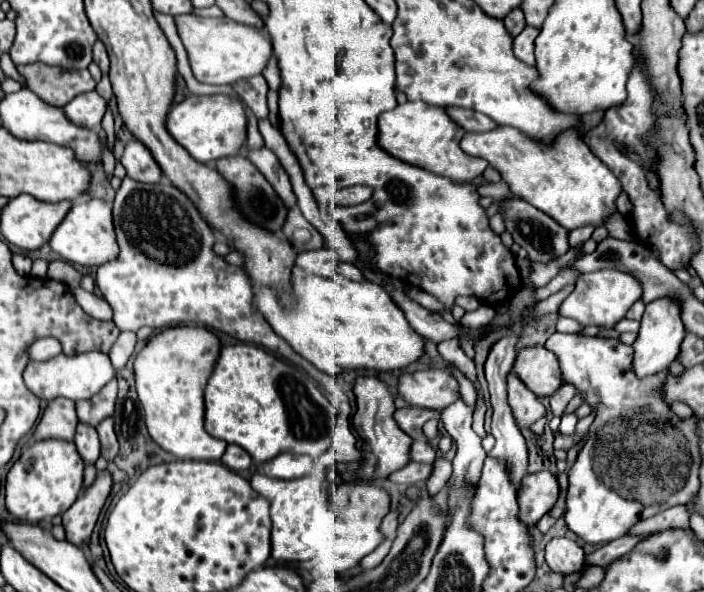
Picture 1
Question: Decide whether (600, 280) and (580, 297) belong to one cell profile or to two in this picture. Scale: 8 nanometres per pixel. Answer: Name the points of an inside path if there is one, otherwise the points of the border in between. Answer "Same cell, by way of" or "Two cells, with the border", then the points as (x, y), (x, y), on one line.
Same cell, by way of (597, 295)

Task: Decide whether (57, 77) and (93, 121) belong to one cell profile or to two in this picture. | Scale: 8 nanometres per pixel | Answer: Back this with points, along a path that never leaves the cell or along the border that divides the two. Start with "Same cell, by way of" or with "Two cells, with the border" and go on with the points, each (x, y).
Two cells, with the border (62, 108), (64, 107), (64, 105), (67, 105), (70, 101), (73, 101), (78, 95), (81, 95), (82, 93), (95, 91)

